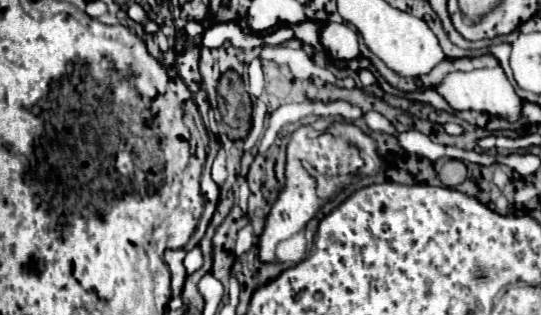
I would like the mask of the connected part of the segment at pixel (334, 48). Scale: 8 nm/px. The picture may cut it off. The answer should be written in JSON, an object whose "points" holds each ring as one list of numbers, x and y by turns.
{"points":[[326,23,320,33,320,41,334,59,350,61,360,55,358,33,346,23]]}

